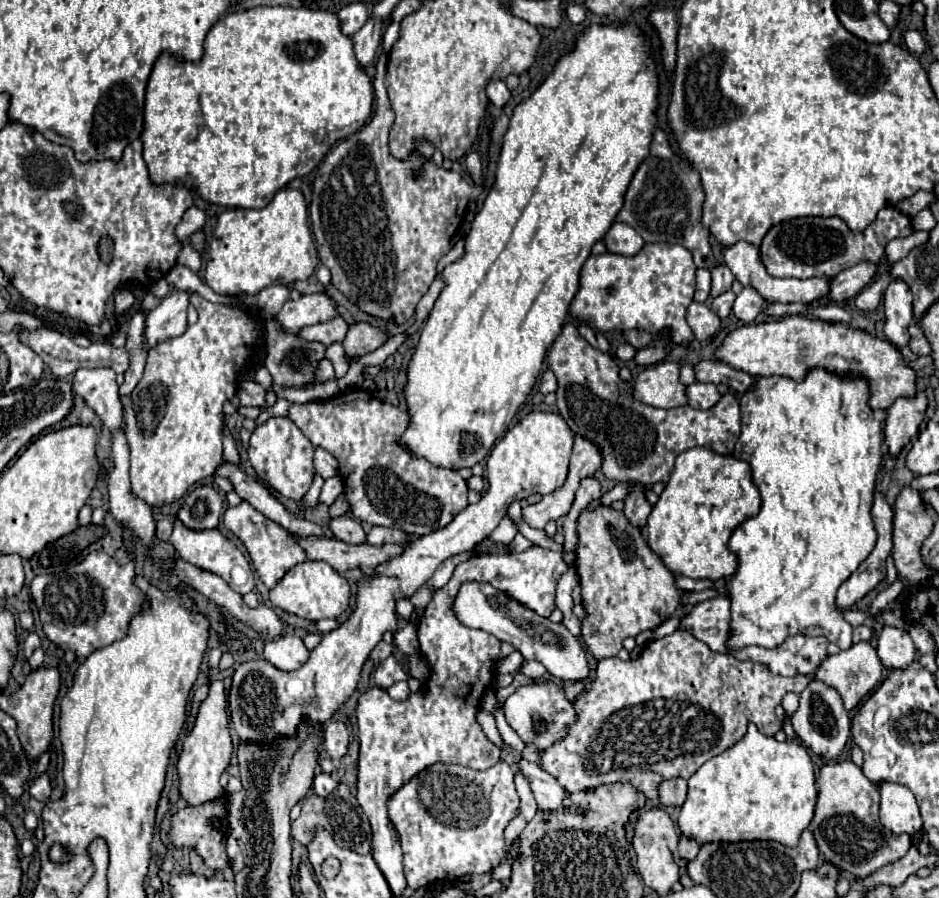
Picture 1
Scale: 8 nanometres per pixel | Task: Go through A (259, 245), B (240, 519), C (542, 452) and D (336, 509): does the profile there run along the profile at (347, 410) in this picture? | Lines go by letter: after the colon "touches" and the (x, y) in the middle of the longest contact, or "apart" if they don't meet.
A: apart
B: apart
C: touches (444, 526)
D: touches (348, 501)

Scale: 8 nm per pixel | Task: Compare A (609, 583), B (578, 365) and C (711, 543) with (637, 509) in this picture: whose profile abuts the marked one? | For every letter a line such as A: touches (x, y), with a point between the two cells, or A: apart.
A: touches (630, 522)
B: touches (637, 485)
C: touches (647, 518)

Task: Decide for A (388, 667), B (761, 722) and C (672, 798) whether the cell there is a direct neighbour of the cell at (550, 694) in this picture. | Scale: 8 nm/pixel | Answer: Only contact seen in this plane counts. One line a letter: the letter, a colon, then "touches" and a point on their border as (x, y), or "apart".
A: apart
B: touches (566, 728)
C: apart

